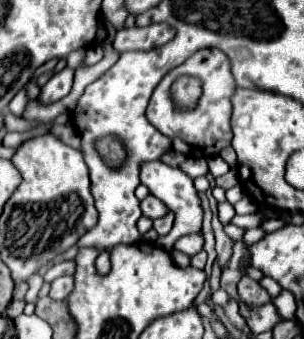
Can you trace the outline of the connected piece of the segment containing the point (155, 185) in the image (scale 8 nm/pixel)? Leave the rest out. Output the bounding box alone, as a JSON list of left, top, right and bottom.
[141,161,203,249]

